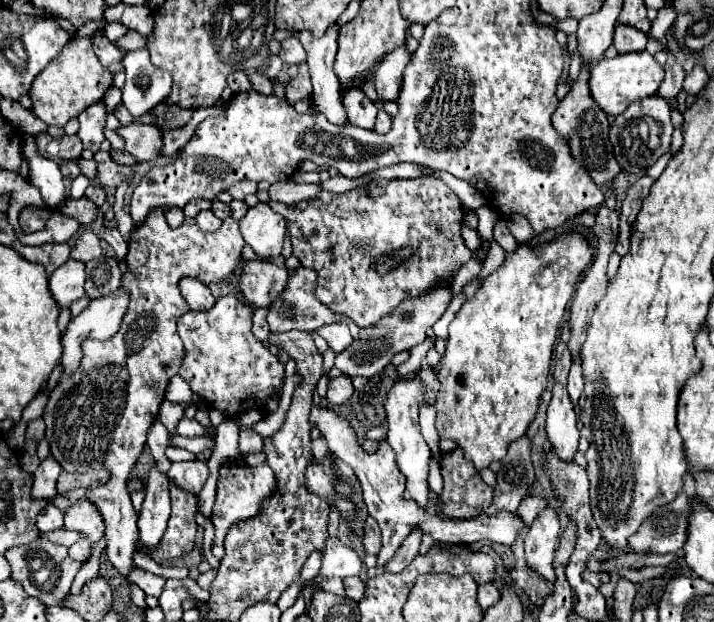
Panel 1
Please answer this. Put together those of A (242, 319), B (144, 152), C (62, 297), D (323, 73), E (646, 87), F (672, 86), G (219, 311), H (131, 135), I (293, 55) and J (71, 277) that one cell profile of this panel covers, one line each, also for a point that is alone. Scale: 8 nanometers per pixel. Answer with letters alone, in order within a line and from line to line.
A G
B H
C J
D
E
F
I

